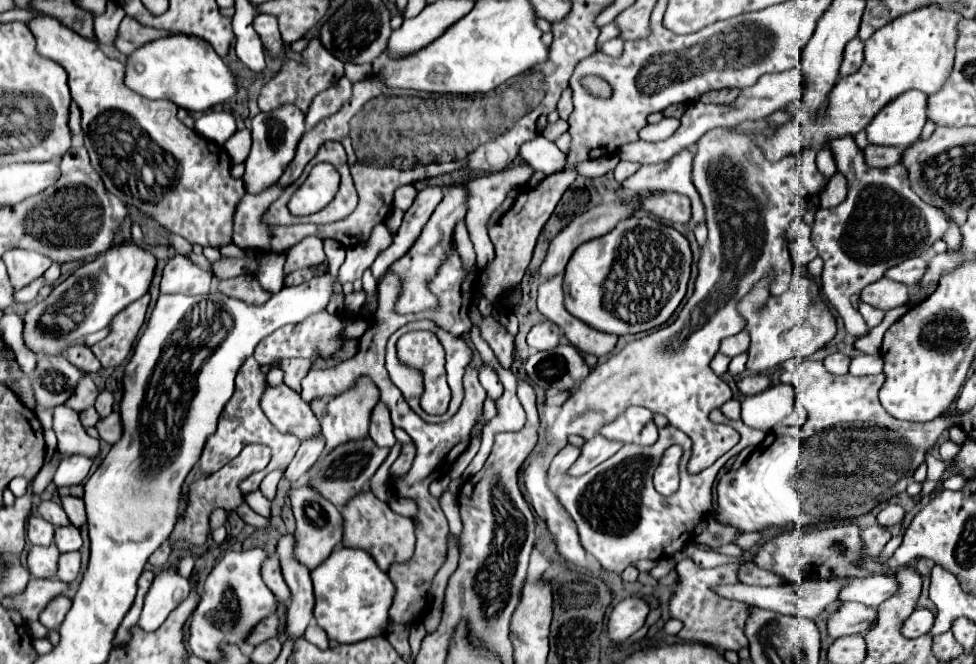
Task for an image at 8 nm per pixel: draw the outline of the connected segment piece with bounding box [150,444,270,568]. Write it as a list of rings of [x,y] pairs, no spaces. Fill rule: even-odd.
[[[250,444],[244,448],[244,452],[240,452],[232,462],[228,462],[226,466],[222,466],[218,472],[204,476],[200,480],[194,480],[188,486],[188,498],[186,498],[186,510],[184,514],[178,518],[178,524],[172,532],[172,536],[150,556],[150,566],[152,568],[164,568],[168,564],[168,558],[172,554],[172,542],[188,542],[190,546],[204,546],[210,534],[210,524],[208,518],[212,514],[214,508],[224,508],[224,510],[236,510],[236,506],[244,500],[242,492],[238,490],[238,482],[242,478],[246,478],[246,474],[252,474],[256,470],[262,470],[270,460],[270,450],[266,446],[260,444]]]

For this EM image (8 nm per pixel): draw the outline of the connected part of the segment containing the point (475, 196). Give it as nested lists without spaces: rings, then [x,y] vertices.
[[[522,164],[522,166],[508,168],[504,172],[494,172],[494,174],[486,174],[486,176],[472,178],[472,180],[464,182],[464,186],[468,190],[468,196],[466,196],[466,226],[468,226],[468,232],[470,232],[476,256],[478,256],[478,268],[480,270],[486,268],[494,260],[494,246],[492,246],[492,242],[488,238],[488,228],[486,228],[488,216],[504,202],[504,198],[510,192],[510,188],[516,188],[516,186],[522,186],[524,182],[528,182],[532,172],[534,170],[528,164]]]

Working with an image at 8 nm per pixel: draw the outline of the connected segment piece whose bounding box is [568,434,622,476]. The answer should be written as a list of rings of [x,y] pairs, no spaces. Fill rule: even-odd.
[[[594,436],[592,440],[588,440],[584,446],[582,446],[582,454],[580,458],[572,464],[572,468],[568,470],[568,474],[572,476],[582,476],[586,474],[588,470],[592,470],[594,466],[602,464],[604,460],[608,460],[610,456],[614,456],[618,450],[622,448],[622,442],[616,442],[616,440],[608,440],[604,436]]]

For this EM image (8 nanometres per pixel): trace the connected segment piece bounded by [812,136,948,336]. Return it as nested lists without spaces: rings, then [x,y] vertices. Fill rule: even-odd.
[[[842,136],[826,144],[832,152],[838,172],[848,180],[848,196],[834,208],[820,208],[812,224],[812,244],[818,256],[824,260],[822,292],[828,302],[840,312],[846,324],[846,332],[852,336],[864,336],[868,332],[864,318],[852,308],[850,296],[862,292],[864,286],[880,280],[882,274],[912,258],[924,254],[936,240],[948,230],[948,218],[942,210],[926,204],[918,194],[910,190],[908,174],[902,166],[872,168],[864,164],[864,154],[856,146],[854,136]]]

